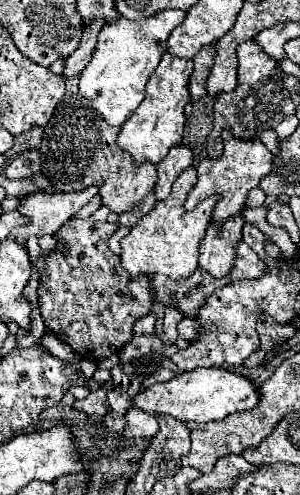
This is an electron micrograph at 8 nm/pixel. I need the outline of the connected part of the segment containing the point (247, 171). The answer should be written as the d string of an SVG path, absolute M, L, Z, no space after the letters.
M226 129L222 155L218 159L206 157L206 159L200 161L200 165L198 165L198 183L186 199L186 209L188 209L188 205L198 205L202 199L206 199L214 193L222 193L222 201L218 203L218 207L214 209L214 215L212 215L214 225L222 223L224 219L236 215L244 207L248 191L258 187L262 175L266 175L266 171L270 171L270 163L272 163L272 153L268 151L268 147L258 137L238 139L236 135L232 135Z

